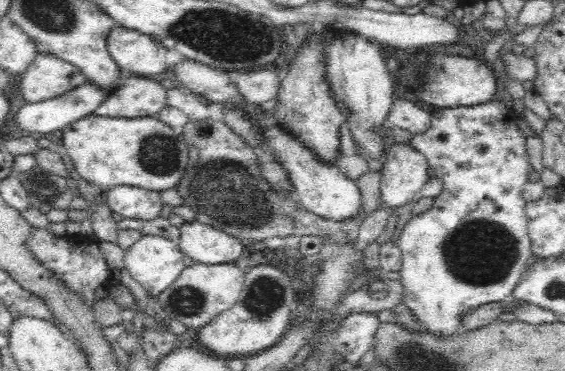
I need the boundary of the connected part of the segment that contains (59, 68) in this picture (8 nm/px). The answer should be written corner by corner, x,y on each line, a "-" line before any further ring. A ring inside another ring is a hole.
37,53
21,74
21,91
27,103
44,102
86,83
86,76
74,64
49,53

